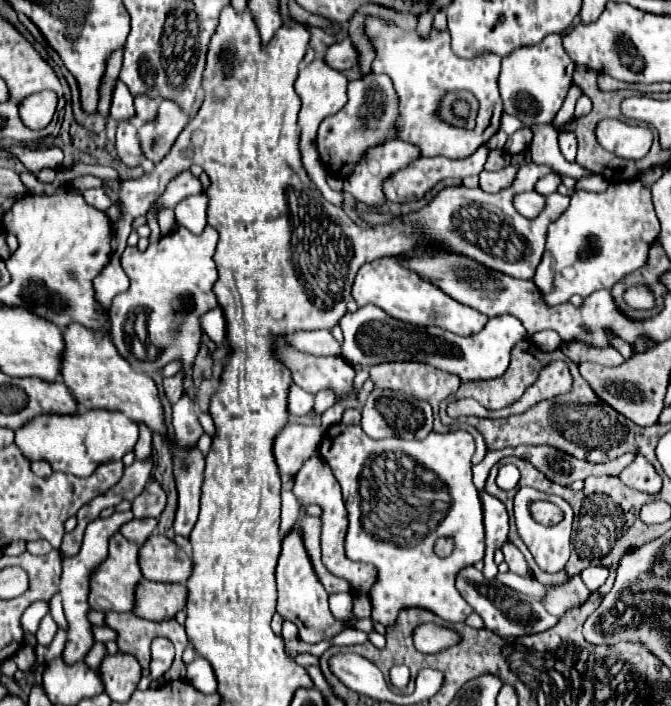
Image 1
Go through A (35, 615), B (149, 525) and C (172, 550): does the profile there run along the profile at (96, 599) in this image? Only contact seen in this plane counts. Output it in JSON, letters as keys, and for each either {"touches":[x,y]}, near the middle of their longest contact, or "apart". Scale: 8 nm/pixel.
{"A":"apart","B":{"touches":[129,539]},"C":{"touches":[139,563]}}

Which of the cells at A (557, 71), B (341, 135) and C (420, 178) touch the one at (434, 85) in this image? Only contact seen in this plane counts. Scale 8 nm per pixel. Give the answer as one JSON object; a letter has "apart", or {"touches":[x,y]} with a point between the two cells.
{"A":{"touches":[498,88]},"B":{"touches":[395,94]},"C":{"touches":[458,158]}}

